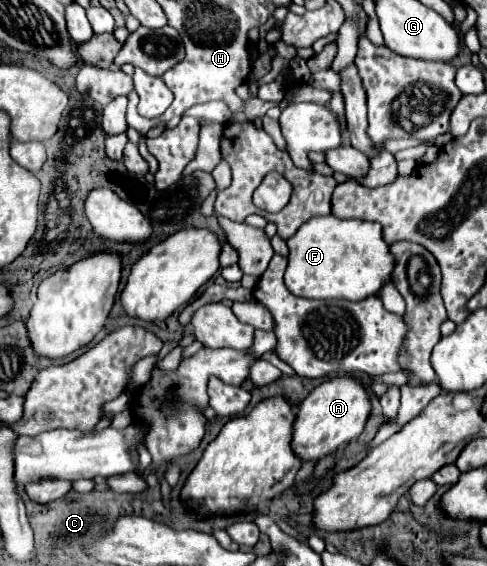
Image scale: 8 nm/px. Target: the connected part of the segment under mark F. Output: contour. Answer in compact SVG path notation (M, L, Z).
M330 214L328 218L310 218L300 230L288 238L288 268L284 274L286 288L294 296L302 298L312 298L312 300L350 300L350 302L360 302L368 296L378 296L382 286L392 280L392 272L396 266L396 258L390 252L390 246L382 238L382 226L376 222L366 222L366 220L348 220L348 218L338 218Z

